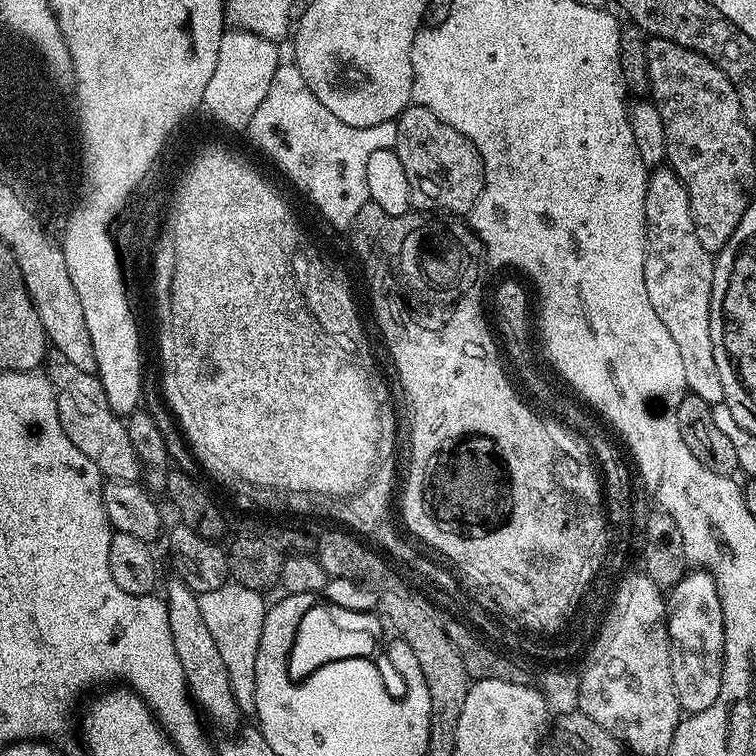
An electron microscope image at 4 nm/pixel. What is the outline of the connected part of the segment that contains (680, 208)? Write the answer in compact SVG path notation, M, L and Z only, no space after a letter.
M656 166L651 169L644 209L648 227L644 277L650 306L654 306L654 314L658 314L662 326L670 330L670 338L674 338L678 345L688 392L710 405L723 404L722 378L718 378L718 366L714 366L714 342L710 342L714 256L702 250L702 242L698 242L688 192L673 168Z

